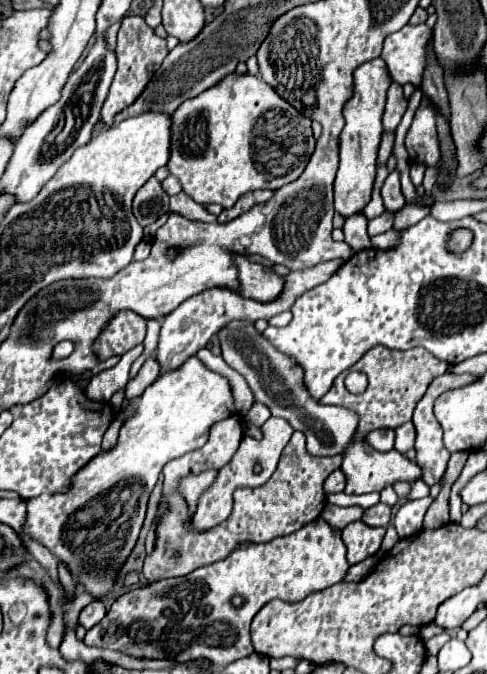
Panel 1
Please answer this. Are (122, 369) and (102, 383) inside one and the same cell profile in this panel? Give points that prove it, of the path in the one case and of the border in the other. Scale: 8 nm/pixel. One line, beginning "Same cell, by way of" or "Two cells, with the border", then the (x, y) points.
Same cell, by way of (105, 379)

